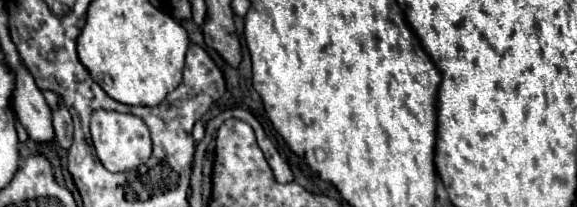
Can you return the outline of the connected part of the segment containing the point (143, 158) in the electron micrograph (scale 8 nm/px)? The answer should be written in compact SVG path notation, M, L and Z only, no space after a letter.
M96 109L90 119L90 133L92 133L92 143L94 143L94 149L96 149L100 163L112 173L134 169L134 167L146 163L152 155L150 131L144 125L144 121L136 115Z

